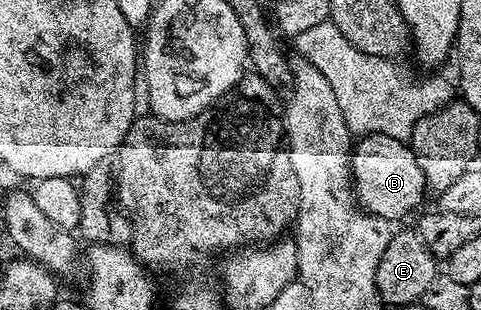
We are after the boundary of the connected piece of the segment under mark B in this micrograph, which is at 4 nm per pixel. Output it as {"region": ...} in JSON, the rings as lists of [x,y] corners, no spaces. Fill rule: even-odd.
{"region":[[[380,133],[360,136],[349,157],[355,200],[364,213],[398,223],[423,201],[427,189],[421,167],[407,141],[398,141]]]}

